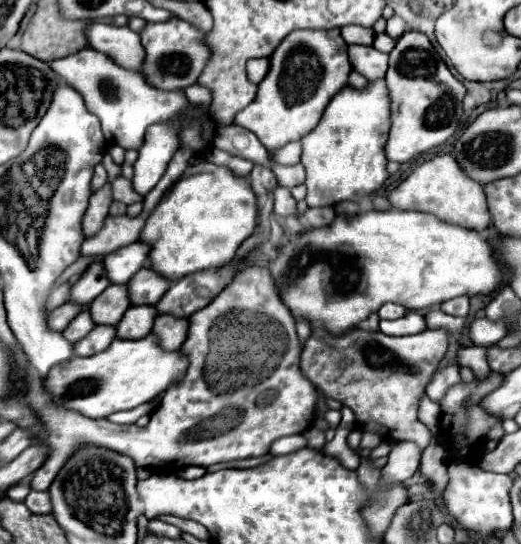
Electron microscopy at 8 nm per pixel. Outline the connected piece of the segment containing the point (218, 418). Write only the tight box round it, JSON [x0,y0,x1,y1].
[26,267,318,475]

